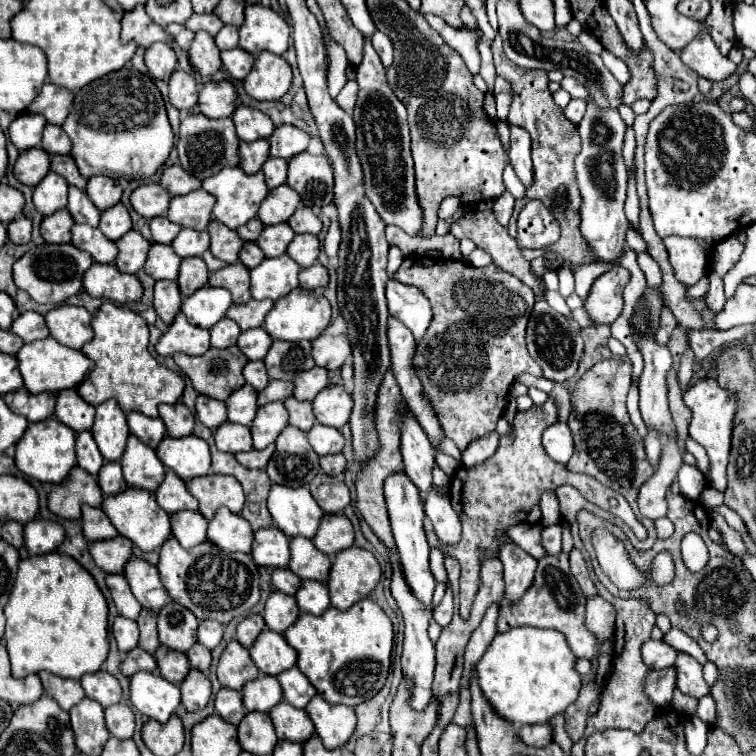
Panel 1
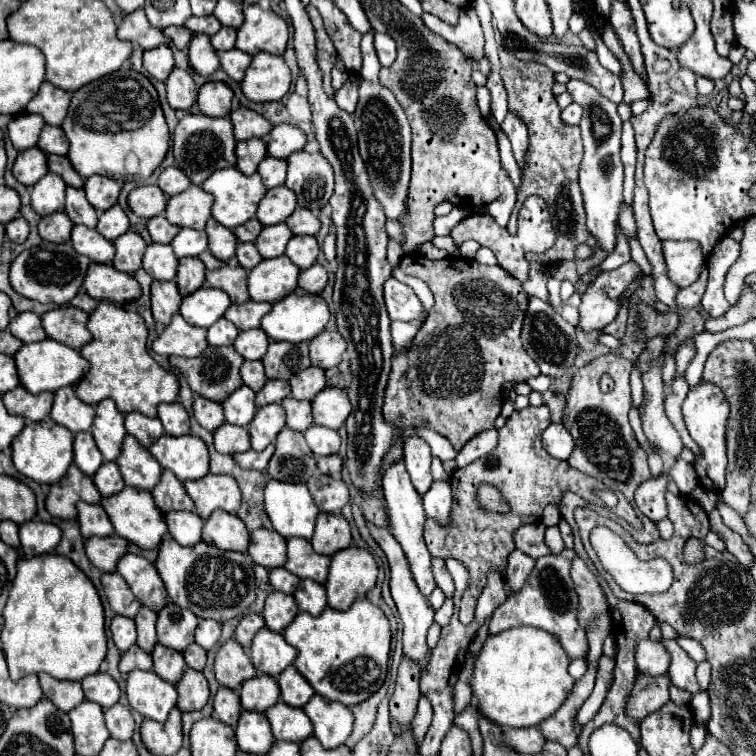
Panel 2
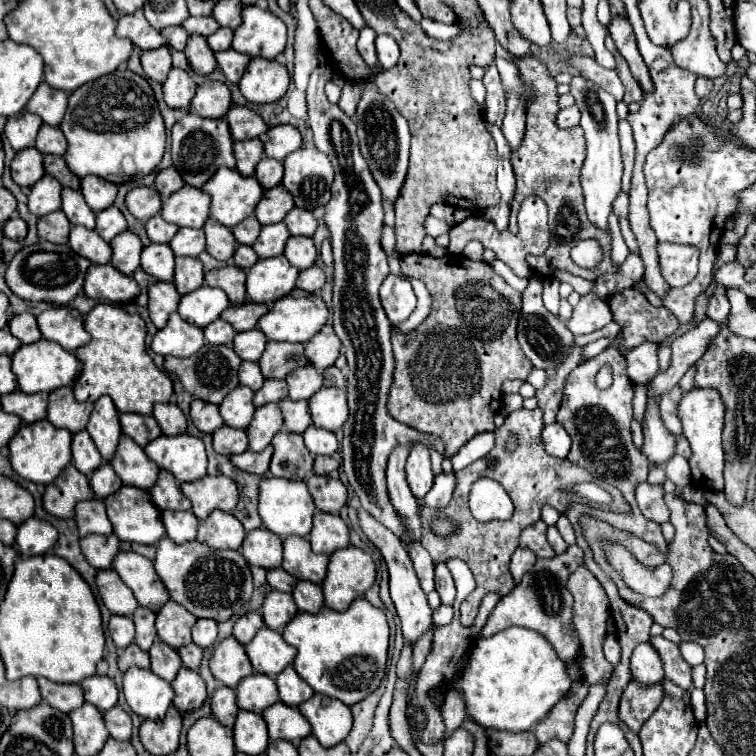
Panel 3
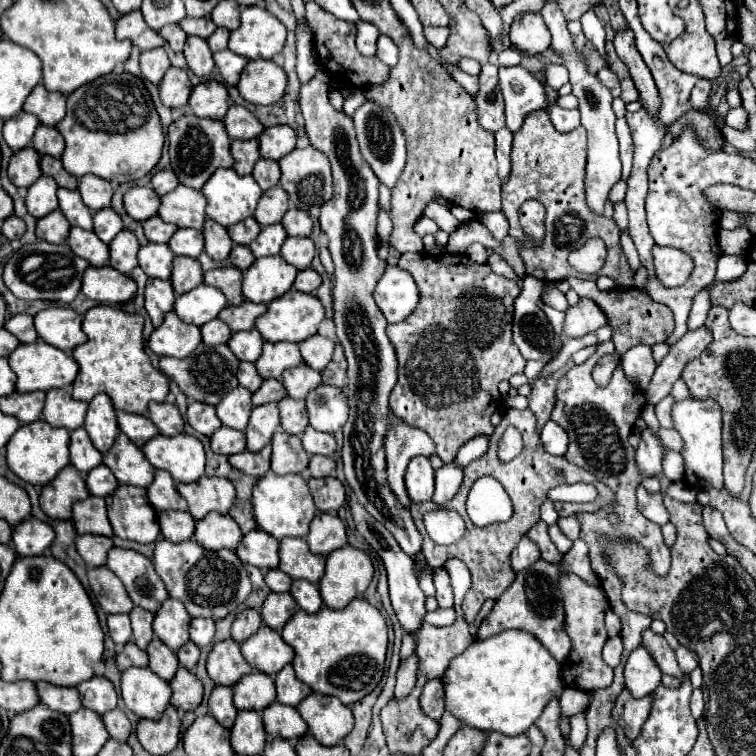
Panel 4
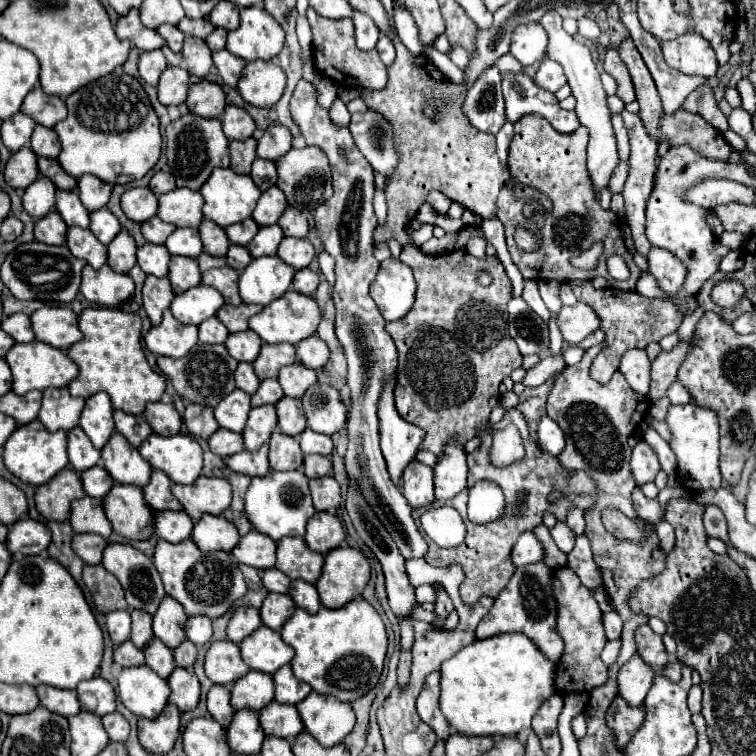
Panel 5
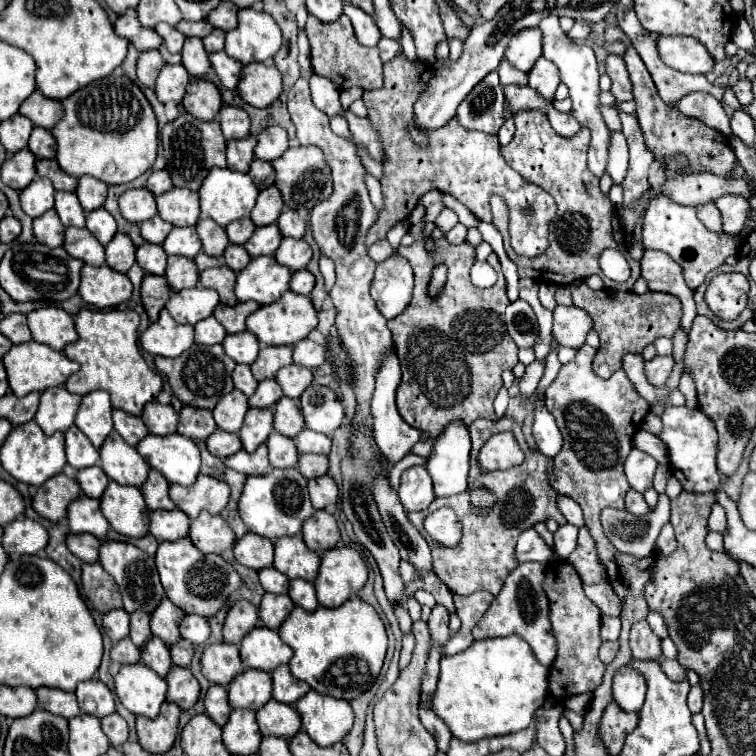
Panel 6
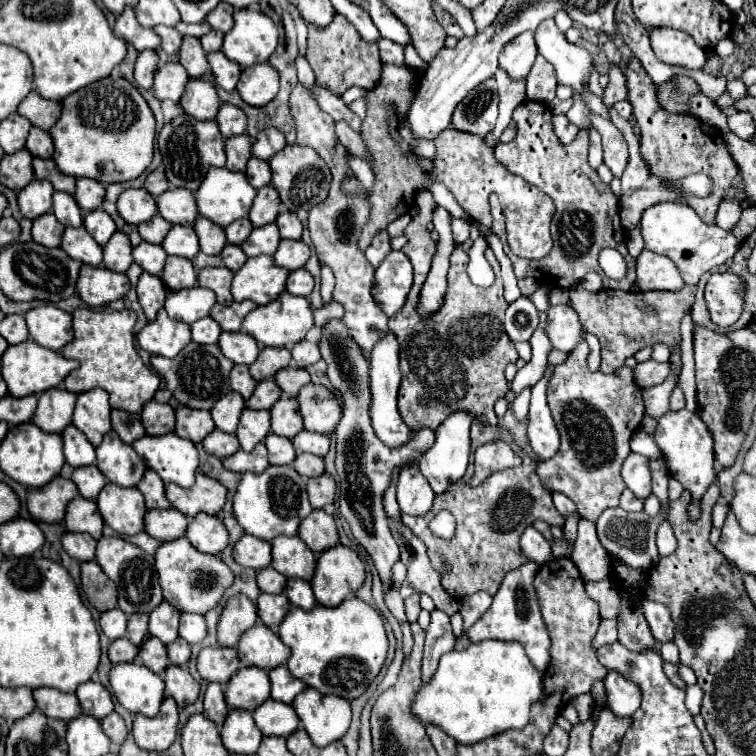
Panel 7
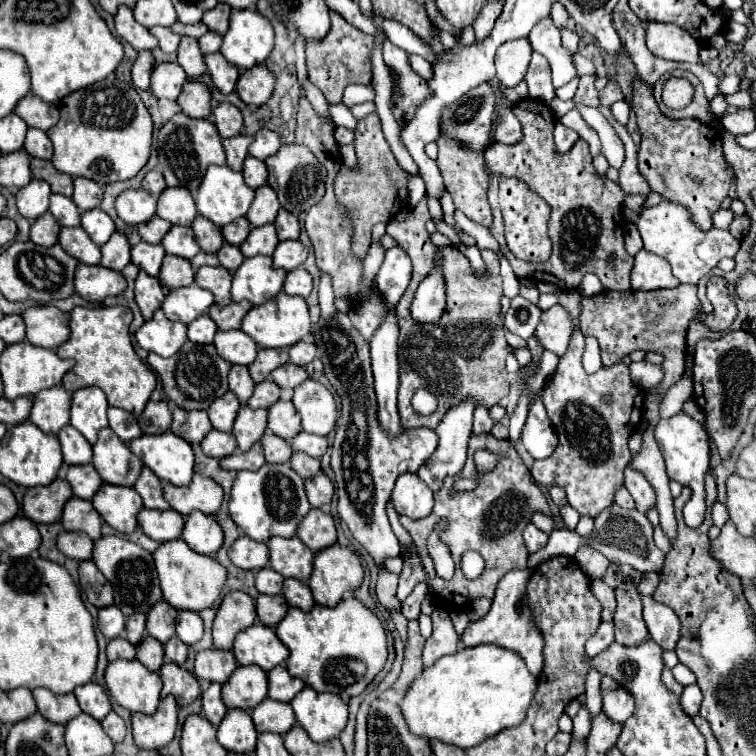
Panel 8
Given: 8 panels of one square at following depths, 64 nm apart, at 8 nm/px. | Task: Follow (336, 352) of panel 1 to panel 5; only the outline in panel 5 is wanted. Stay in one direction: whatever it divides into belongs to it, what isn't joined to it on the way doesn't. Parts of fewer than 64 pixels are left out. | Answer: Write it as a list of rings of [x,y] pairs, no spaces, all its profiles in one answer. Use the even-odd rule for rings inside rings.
[[[310,336],[300,344],[296,344],[296,362],[304,364],[306,368],[320,370],[328,362],[328,358],[330,358],[330,350],[320,338]]]

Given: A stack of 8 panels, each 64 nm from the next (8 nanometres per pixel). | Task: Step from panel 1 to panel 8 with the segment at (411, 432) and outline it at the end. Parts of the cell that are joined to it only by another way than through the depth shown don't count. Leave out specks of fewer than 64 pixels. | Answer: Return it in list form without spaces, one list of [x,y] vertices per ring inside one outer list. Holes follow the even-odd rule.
[[[406,472],[396,480],[392,492],[392,504],[400,516],[420,520],[432,512],[434,498],[432,490],[416,474]]]

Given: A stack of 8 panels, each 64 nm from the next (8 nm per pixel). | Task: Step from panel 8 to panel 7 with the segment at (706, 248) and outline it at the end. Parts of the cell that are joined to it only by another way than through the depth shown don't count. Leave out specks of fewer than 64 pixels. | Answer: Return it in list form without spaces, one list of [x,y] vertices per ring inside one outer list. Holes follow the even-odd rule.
[[[658,202],[646,208],[640,220],[640,230],[644,248],[669,257],[686,284],[698,284],[702,274],[710,272],[718,264],[724,264],[740,248],[740,242],[732,232],[726,232],[718,226],[706,226],[702,220],[698,220],[692,208],[678,202]]]

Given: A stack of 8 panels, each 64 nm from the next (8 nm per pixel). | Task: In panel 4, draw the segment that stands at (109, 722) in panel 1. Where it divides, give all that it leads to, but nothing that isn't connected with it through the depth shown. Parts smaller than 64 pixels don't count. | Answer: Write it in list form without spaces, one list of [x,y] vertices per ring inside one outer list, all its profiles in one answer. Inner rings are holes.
[[[118,708],[110,710],[108,714],[102,716],[104,724],[106,724],[106,730],[110,734],[110,738],[118,740],[118,742],[126,742],[128,736],[130,736],[130,720],[126,718],[126,714]]]

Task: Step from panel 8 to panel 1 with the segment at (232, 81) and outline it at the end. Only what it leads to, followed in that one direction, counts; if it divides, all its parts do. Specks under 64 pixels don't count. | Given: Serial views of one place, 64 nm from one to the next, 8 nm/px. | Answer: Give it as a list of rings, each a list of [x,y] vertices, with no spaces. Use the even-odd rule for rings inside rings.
[[[232,48],[232,50],[224,50],[220,52],[220,58],[222,58],[222,64],[224,68],[228,70],[228,74],[236,80],[244,80],[248,70],[252,68],[254,64],[254,56],[244,52],[242,48]]]

